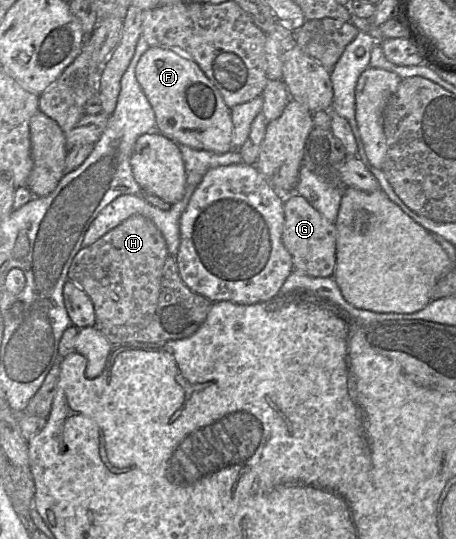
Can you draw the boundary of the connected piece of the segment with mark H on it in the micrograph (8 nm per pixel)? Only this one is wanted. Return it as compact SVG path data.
M136 214L112 229L74 257L68 279L91 299L96 325L120 326L147 323L160 293L163 266L169 256L165 239L155 224Z

